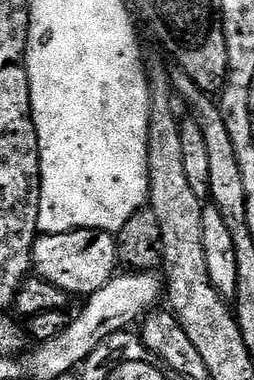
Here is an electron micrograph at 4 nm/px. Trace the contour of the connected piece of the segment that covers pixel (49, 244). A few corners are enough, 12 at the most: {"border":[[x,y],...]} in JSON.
{"border":[[110,231],[40,235],[34,271],[87,297],[117,274]]}

